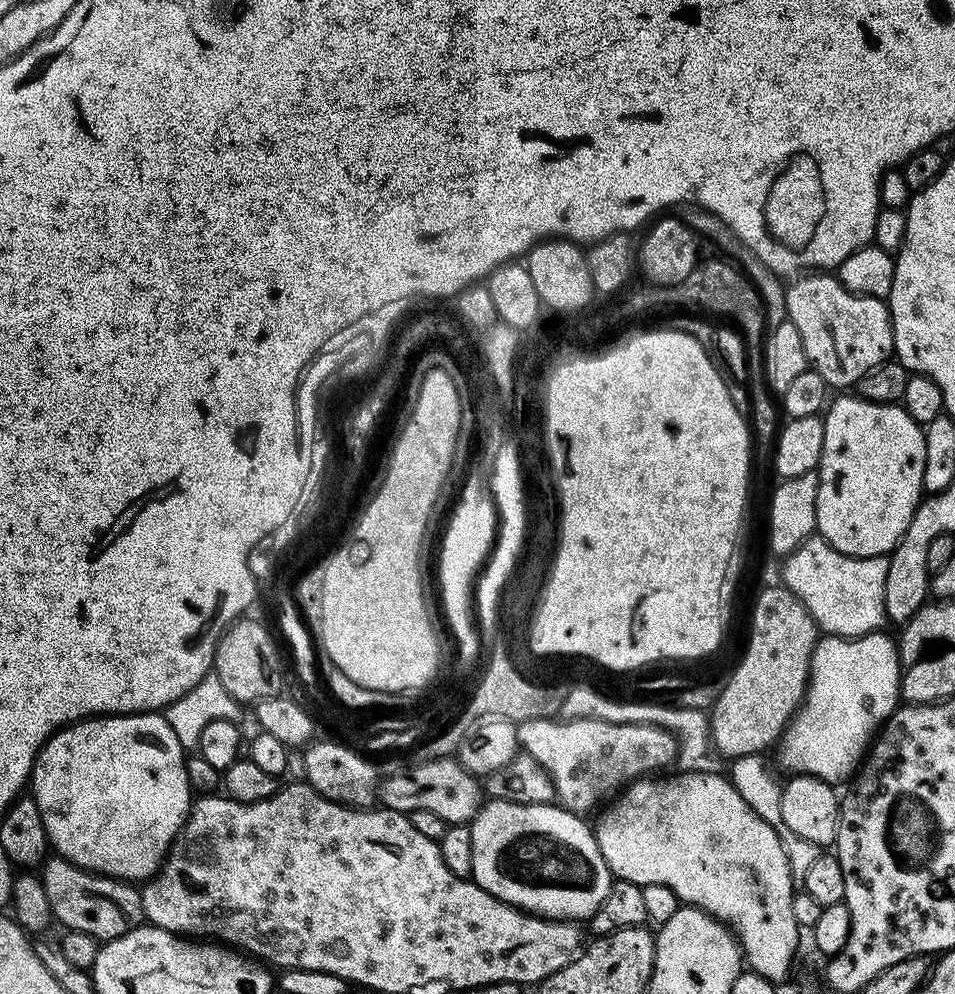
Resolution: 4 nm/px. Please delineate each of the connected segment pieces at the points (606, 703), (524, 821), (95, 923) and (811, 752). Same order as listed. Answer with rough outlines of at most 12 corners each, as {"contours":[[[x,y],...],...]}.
{"contours":[[[574,692],[565,714],[656,724],[678,741],[684,772],[716,772],[707,711],[664,712]],[[485,803],[471,879],[545,920],[587,921],[614,879],[551,804]],[[59,858],[43,865],[53,917],[107,942],[145,923],[135,883]],[[893,637],[817,639],[778,741],[836,786],[902,700]]]}

